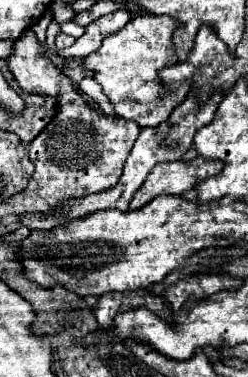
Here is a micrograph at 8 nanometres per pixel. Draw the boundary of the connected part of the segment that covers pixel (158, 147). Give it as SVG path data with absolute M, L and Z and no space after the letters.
M214 89L208 101L198 103L196 95L190 93L188 99L186 99L184 103L180 103L164 123L160 123L160 125L156 125L156 127L144 127L144 129L140 131L140 137L138 137L138 141L134 143L134 149L132 149L130 157L126 159L124 173L122 173L122 177L120 177L120 181L118 181L118 185L116 185L114 189L106 189L106 193L96 193L94 197L82 197L82 201L74 201L70 213L62 213L62 217L26 215L26 217L22 217L22 225L26 225L26 227L32 229L32 231L48 231L48 229L52 229L56 223L60 223L60 221L78 219L78 217L82 217L82 215L88 215L88 213L94 213L94 211L100 211L100 209L130 211L130 199L132 199L132 195L138 191L138 187L144 183L144 179L148 177L150 169L152 169L156 163L162 163L162 161L178 161L178 159L182 159L184 153L188 153L188 151L192 149L192 145L194 145L194 133L196 133L198 129L206 127L206 125L212 121L214 113L216 113L216 109L218 109L218 103L222 101L222 97L224 97L224 91Z

